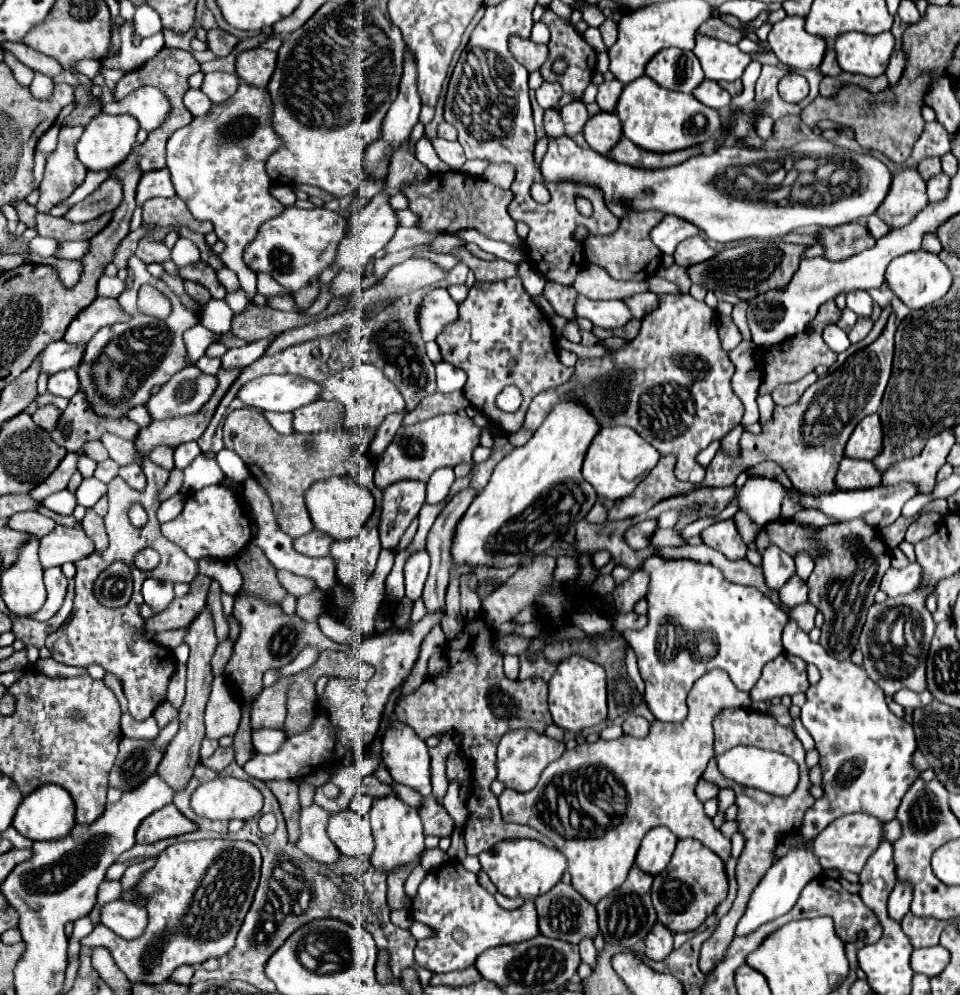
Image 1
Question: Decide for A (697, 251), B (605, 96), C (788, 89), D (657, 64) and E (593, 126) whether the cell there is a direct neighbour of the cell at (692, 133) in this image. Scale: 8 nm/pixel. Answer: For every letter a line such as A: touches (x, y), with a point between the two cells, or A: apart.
A: apart
B: touches (619, 98)
C: apart
D: touches (666, 87)
E: touches (621, 123)

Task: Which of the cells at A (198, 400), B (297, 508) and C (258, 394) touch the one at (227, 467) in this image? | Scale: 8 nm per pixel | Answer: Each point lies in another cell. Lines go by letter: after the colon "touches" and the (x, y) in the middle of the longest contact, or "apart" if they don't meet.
A: apart
B: touches (239, 457)
C: apart

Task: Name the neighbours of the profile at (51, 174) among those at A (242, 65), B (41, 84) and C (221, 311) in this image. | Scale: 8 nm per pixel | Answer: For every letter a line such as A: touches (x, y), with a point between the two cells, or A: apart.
A: apart
B: apart
C: apart

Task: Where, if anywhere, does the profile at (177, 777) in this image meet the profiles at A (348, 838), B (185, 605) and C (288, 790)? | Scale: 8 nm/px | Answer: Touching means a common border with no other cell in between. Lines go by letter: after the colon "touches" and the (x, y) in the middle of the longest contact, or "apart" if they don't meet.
A: apart
B: touches (196, 617)
C: apart

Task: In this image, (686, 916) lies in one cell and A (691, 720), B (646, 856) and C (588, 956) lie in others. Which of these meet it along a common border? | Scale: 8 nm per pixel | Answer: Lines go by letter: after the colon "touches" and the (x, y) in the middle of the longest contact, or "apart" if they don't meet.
A: touches (704, 846)
B: touches (669, 860)
C: apart

